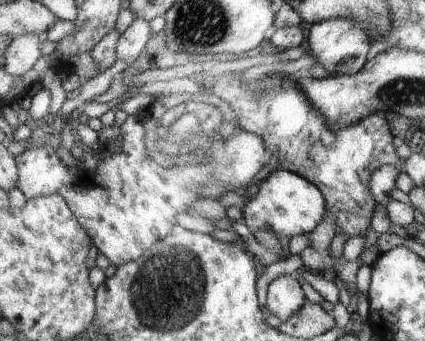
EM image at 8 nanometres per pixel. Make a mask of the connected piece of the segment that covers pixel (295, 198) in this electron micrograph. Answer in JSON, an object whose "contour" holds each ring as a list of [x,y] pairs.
{"contour":[[[284,168],[264,174],[253,190],[253,197],[243,207],[245,225],[251,233],[270,231],[285,243],[295,235],[314,232],[327,214],[323,191],[302,175]]]}

